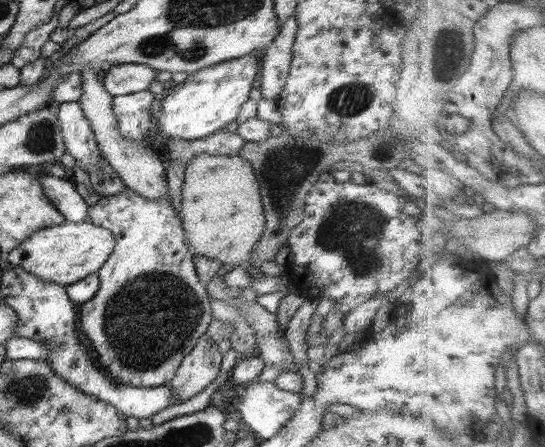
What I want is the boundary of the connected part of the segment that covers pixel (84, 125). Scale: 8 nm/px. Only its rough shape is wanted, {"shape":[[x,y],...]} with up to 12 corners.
{"shape":[[80,102],[59,103],[67,153],[89,174],[102,155]]}

